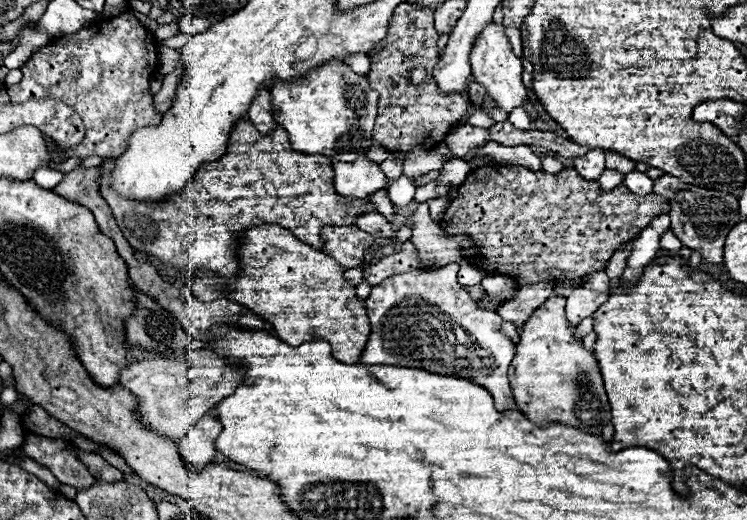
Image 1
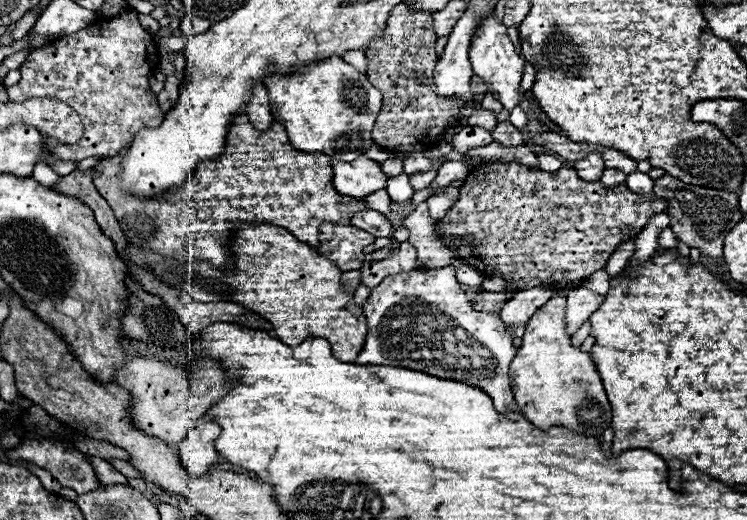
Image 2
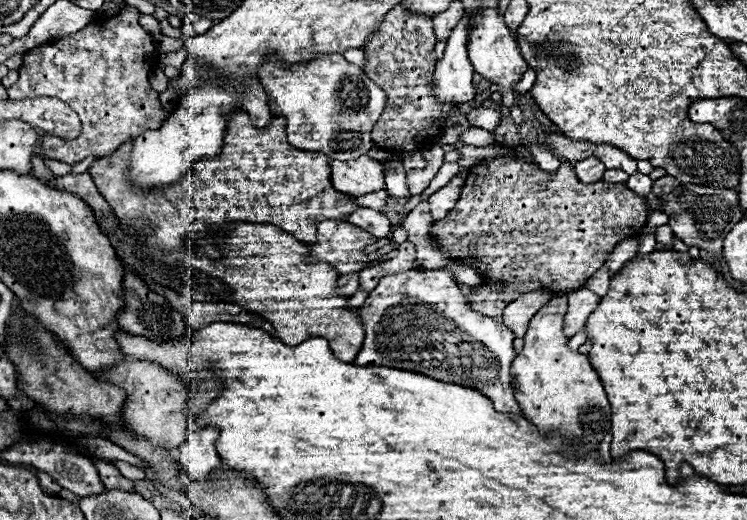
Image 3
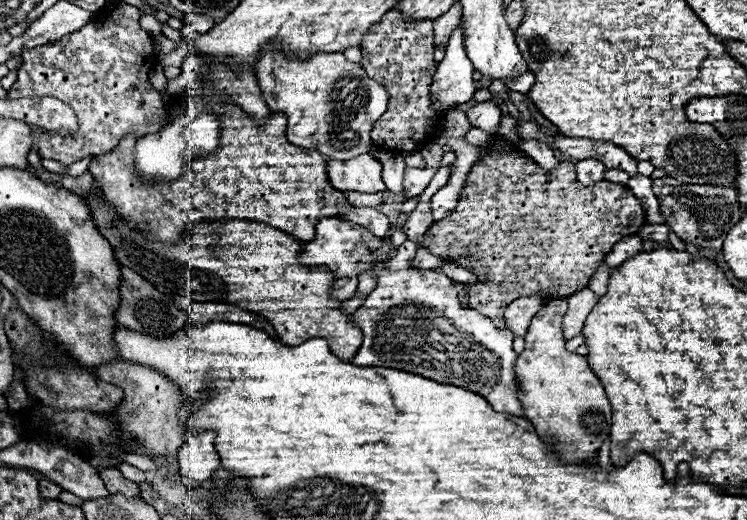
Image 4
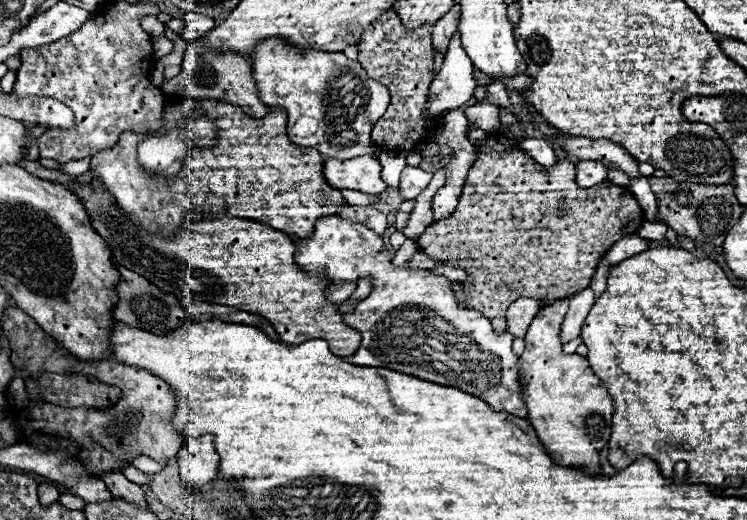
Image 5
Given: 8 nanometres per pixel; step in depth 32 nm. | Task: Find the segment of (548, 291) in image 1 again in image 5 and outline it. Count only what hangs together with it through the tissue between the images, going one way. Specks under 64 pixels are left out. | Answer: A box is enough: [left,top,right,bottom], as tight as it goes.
[506,298,540,338]

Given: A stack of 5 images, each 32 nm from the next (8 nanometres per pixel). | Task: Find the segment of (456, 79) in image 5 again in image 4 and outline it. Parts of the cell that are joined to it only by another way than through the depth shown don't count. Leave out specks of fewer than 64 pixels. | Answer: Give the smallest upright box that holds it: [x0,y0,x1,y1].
[430,28,476,112]

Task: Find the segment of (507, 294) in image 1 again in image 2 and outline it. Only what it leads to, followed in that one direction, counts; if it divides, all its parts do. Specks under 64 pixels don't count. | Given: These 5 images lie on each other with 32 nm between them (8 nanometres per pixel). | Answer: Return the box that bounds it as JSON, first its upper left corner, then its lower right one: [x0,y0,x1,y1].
[482,277,508,292]

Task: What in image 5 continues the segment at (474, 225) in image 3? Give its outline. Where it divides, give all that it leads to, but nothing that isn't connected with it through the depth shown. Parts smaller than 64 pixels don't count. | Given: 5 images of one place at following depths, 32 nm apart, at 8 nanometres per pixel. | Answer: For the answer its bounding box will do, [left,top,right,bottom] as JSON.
[416,132,644,334]

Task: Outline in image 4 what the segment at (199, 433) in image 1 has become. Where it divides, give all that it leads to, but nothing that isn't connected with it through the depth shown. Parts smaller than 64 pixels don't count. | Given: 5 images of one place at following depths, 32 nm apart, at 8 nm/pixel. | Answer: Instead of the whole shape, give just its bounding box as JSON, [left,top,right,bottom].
[177,432,220,486]

